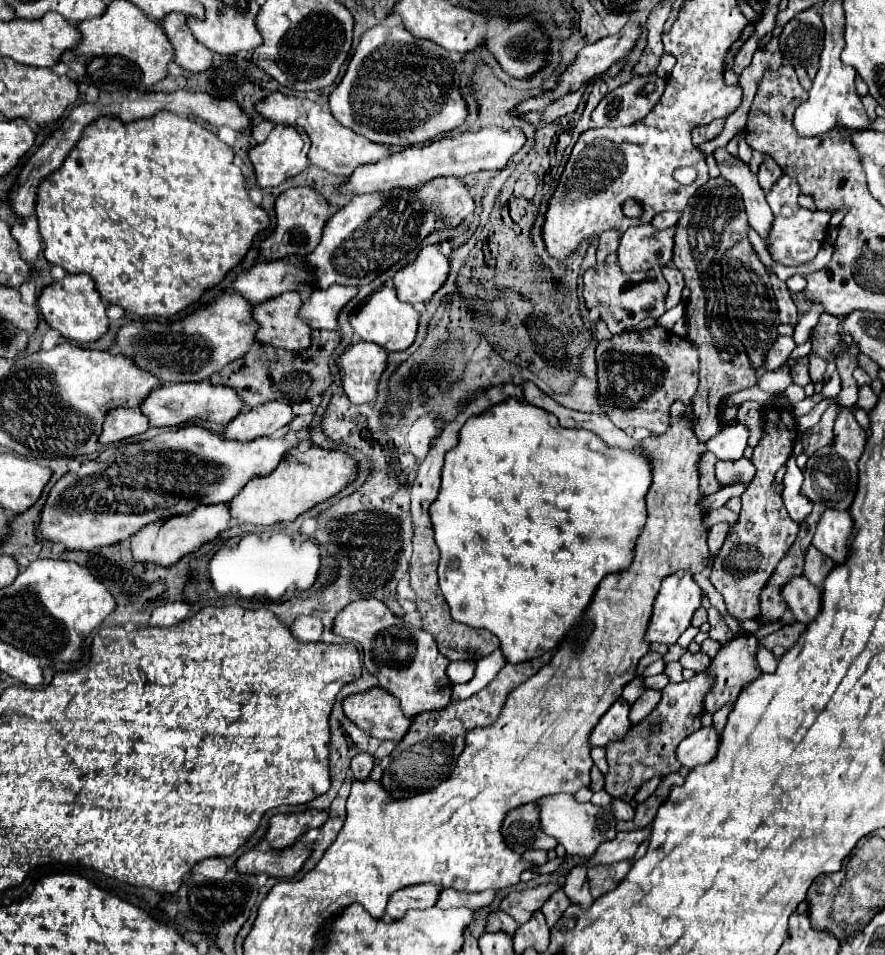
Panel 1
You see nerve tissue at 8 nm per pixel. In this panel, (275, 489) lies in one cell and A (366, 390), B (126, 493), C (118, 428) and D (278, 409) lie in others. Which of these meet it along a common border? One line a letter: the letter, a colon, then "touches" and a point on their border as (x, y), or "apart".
A: apart
B: touches (262, 476)
C: apart
D: apart

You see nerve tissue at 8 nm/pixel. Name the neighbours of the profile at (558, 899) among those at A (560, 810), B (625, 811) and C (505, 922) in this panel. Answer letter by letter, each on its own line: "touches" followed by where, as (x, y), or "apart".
A: apart
B: apart
C: apart

